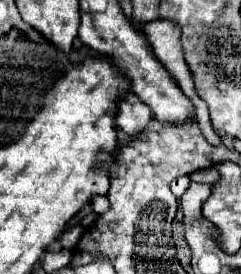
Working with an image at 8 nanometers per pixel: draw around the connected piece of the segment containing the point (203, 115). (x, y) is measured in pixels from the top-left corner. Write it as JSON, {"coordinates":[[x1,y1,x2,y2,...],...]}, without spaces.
{"coordinates":[[192,95,190,99,195,106,196,119,200,130,206,137,207,141,213,145,221,144,220,137,215,133,210,121,209,111,206,103,198,96]]}

